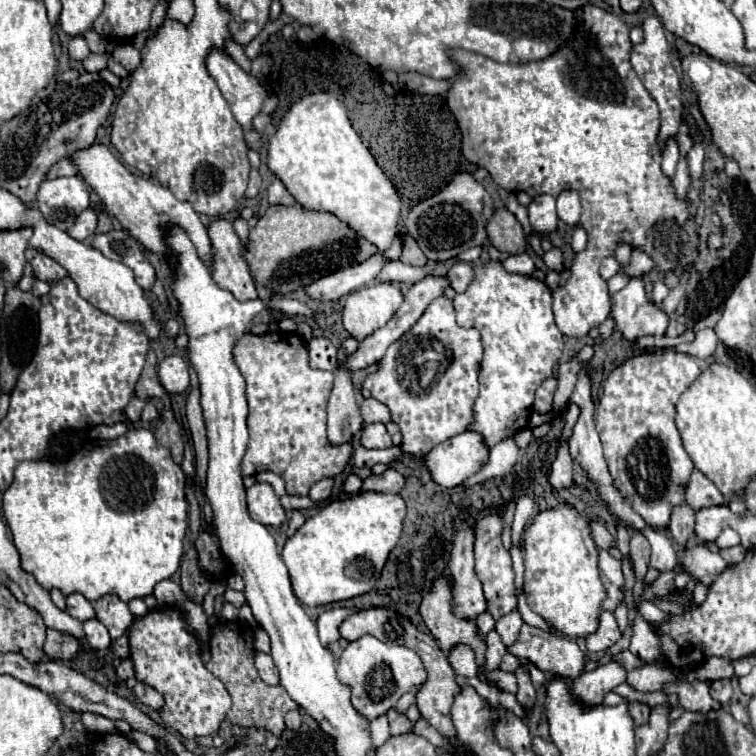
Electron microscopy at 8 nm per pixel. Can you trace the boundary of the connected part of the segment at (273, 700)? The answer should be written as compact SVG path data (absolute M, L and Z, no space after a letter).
M220 620L216 626L210 628L210 662L206 668L226 686L228 694L232 696L232 708L226 714L226 722L244 726L244 728L260 728L268 730L276 736L284 732L284 716L290 710L300 708L282 686L268 686L258 676L254 666L254 632L242 620Z

